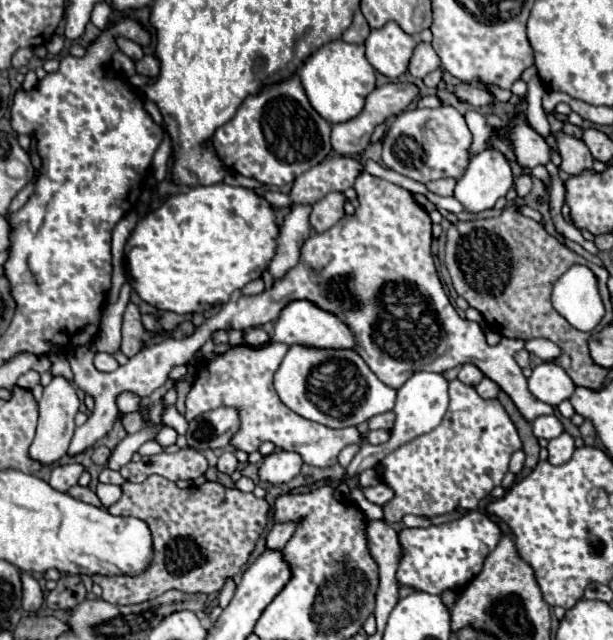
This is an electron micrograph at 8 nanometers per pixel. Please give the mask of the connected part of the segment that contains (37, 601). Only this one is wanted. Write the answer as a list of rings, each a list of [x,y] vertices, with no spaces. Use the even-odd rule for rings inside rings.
[[[23,574],[23,610],[37,612],[43,606],[43,594],[37,580],[29,574]]]

